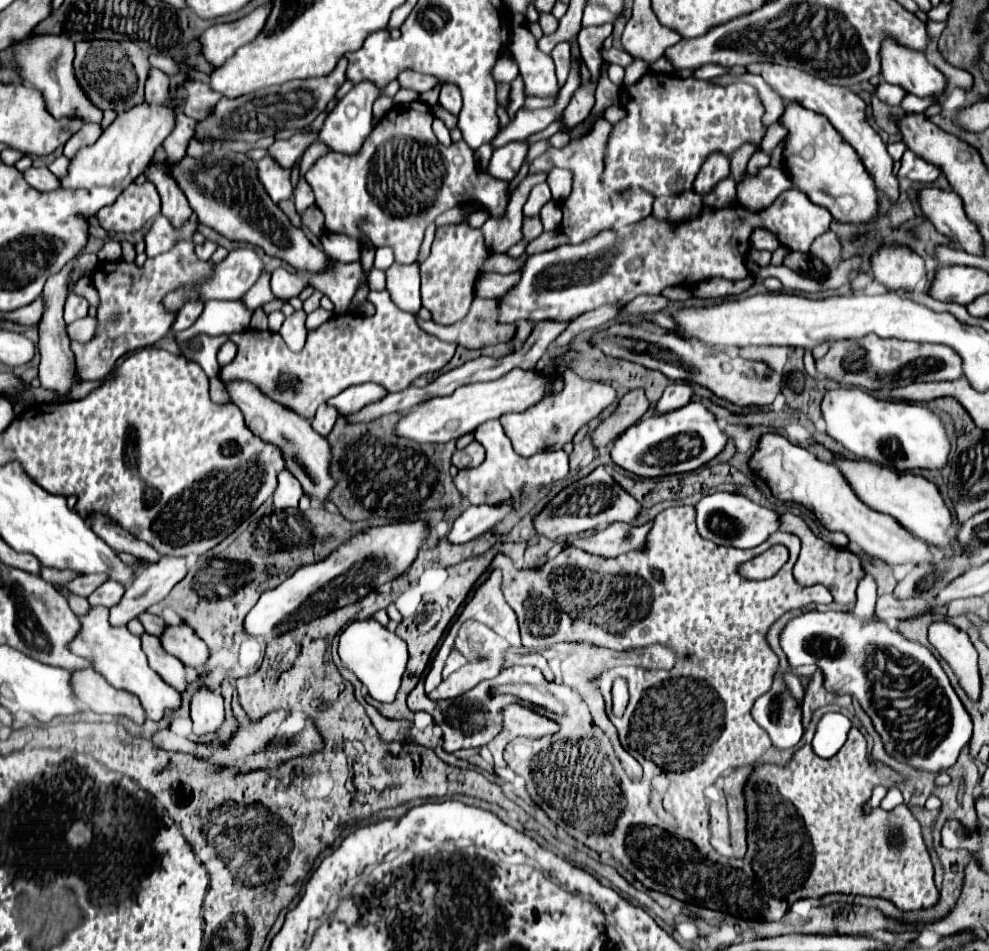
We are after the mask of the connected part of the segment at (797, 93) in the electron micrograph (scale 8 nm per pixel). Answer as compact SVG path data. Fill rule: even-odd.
M750 65L750 73L762 75L784 97L784 101L798 103L804 109L824 115L832 123L832 127L842 135L842 139L850 147L854 147L866 171L874 177L878 189L882 189L882 193L886 193L892 201L898 199L898 179L892 175L892 157L888 155L886 145L882 143L880 135L868 125L866 103L852 89L826 85L826 81L822 81L820 77L812 77L810 73L802 73L800 69L790 69L790 67L780 67L780 65Z

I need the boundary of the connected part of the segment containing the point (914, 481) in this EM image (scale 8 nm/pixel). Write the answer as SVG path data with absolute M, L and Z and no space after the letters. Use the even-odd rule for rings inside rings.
M836 457L836 465L840 467L844 477L850 477L850 483L854 485L858 497L862 497L862 501L866 501L866 505L870 505L872 509L894 517L904 529L908 529L928 545L944 551L944 555L948 557L968 553L966 547L958 541L958 537L950 533L954 525L954 517L934 483L930 483L920 475L898 473L894 469L868 461L846 461L842 457Z

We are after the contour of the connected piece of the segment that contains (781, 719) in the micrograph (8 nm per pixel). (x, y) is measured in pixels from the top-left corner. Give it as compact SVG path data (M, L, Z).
M780 673L774 677L770 693L762 695L752 709L752 717L766 729L772 739L772 745L780 751L796 747L804 735L802 711L796 699L788 693Z

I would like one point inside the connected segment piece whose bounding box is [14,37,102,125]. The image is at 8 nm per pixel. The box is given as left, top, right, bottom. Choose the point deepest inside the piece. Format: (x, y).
(45, 62)

